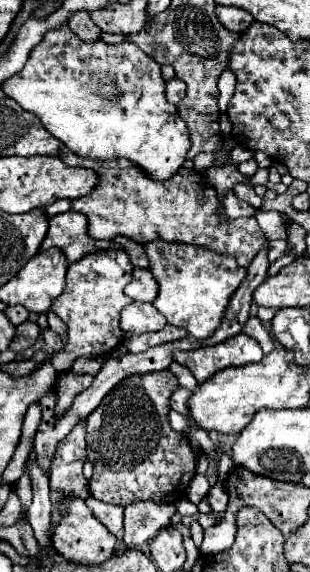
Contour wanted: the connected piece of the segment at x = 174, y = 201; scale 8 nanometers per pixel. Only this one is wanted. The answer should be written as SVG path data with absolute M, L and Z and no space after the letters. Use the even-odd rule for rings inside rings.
M66 147L58 155L66 165L88 167L98 173L98 183L90 195L72 201L72 211L80 211L88 217L88 233L94 239L114 239L118 235L130 237L138 243L148 241L178 241L202 245L220 253L232 255L242 267L256 257L264 243L264 233L254 217L220 221L218 197L214 187L206 179L190 169L180 169L168 181L152 181L128 159L112 159L112 163L96 163L92 159L80 159Z

